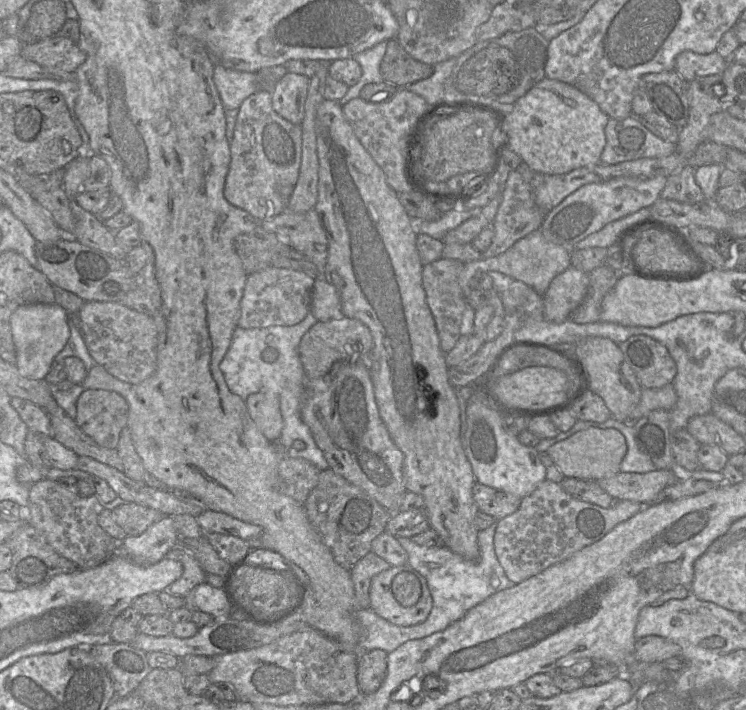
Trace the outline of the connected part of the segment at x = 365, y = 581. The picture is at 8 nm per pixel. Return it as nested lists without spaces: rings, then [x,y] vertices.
[[[370,551],[351,568],[350,573],[354,585],[357,609],[370,608],[371,580],[390,567],[391,565],[388,562]]]

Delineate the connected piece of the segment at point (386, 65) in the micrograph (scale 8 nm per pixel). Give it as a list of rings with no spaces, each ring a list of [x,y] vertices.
[[[396,38],[388,40],[387,43],[386,52],[380,63],[380,73],[384,83],[405,87],[433,74],[433,65],[411,57]]]

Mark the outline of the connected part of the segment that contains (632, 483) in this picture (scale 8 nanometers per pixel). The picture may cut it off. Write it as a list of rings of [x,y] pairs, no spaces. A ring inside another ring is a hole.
[[[658,469],[648,473],[617,473],[597,481],[614,499],[630,500],[643,506],[651,504],[667,486],[678,480],[673,469]]]

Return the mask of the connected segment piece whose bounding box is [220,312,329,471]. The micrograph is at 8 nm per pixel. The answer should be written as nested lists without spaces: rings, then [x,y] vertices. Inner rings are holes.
[[[309,312],[305,319],[293,326],[269,326],[266,328],[242,328],[237,326],[231,344],[220,363],[220,369],[230,391],[242,399],[261,390],[275,393],[280,400],[283,418],[281,436],[277,442],[289,457],[303,458],[314,464],[320,471],[329,468],[323,452],[317,446],[310,428],[301,418],[301,396],[306,376],[299,357],[299,343],[303,335],[318,320]],[[295,440],[302,440],[305,448],[294,449]]]

